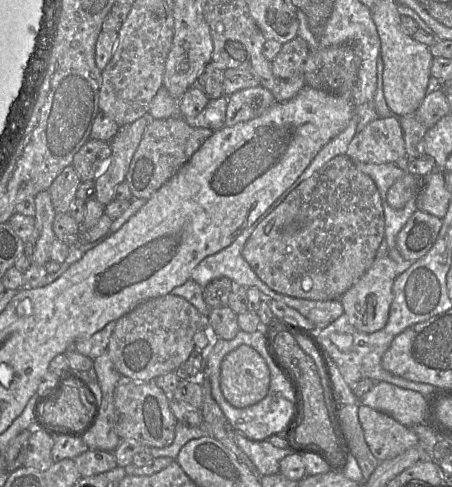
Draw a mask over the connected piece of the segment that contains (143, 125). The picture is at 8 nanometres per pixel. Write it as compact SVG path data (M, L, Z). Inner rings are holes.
M149 114L138 118L133 123L120 127L117 134L109 142L112 150L107 167L97 172L95 178L96 199L106 206L115 199L118 184L125 181L133 155L151 120Z

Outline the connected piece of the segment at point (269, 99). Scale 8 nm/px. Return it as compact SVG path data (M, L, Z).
M260 85L239 90L228 97L225 126L254 119L276 102L272 92Z

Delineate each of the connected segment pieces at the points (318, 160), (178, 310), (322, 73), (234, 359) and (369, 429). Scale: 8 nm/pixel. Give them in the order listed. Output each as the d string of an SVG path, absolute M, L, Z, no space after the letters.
M355 112L348 126L336 137L331 139L318 154L314 157L311 164L298 177L295 188L304 180L308 179L315 171L319 170L332 158L345 155L347 148L353 137L357 134L358 114Z
M170 292L144 301L120 317L110 336L107 352L123 378L153 381L184 363L195 349L194 334L209 325L208 315L200 313L185 298Z
M300 37L282 45L281 51L271 61L274 76L279 80L302 75L306 86L322 90L331 94L352 98L353 89L357 84L360 57L349 45L342 44L315 50Z
M240 345L223 358L220 388L232 406L245 408L256 404L267 395L269 384L269 367L252 346Z
M360 404L358 419L365 441L379 461L394 458L419 443L411 429L367 405Z

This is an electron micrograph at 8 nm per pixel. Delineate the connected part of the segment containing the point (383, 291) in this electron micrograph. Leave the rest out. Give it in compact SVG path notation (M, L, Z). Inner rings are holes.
M389 255L376 257L371 267L340 297L344 313L358 331L373 333L385 327L396 277L396 265Z

